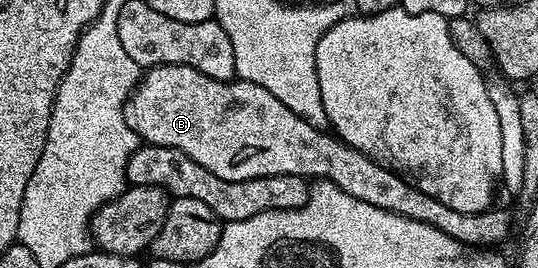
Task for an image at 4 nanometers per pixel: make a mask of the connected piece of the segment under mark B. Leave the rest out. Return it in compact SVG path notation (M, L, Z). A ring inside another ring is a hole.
M155 65L142 72L141 80L133 86L124 111L129 126L136 131L144 144L183 151L183 155L195 159L199 167L207 167L207 171L211 171L211 175L219 175L219 179L246 181L271 175L299 175L306 179L330 181L347 191L347 195L363 199L363 203L383 207L385 211L398 213L419 223L427 223L431 227L439 227L439 231L451 235L466 247L497 247L493 245L503 244L509 237L509 228L513 225L512 215L505 209L497 209L498 207L487 208L481 213L451 211L451 207L419 191L412 181L390 166L380 161L372 161L366 153L355 151L332 132L321 133L325 131L295 115L295 111L275 99L275 95L271 95L267 87L254 81L220 81L211 79L211 75L203 75L203 71L195 71L195 67Z

